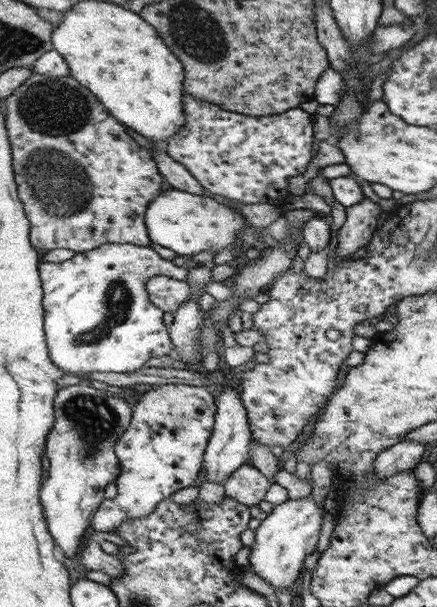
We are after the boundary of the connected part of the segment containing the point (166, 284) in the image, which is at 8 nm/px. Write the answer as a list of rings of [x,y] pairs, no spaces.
[[[154,276],[148,283],[149,299],[163,312],[176,313],[190,299],[193,289],[186,281],[166,276]]]

